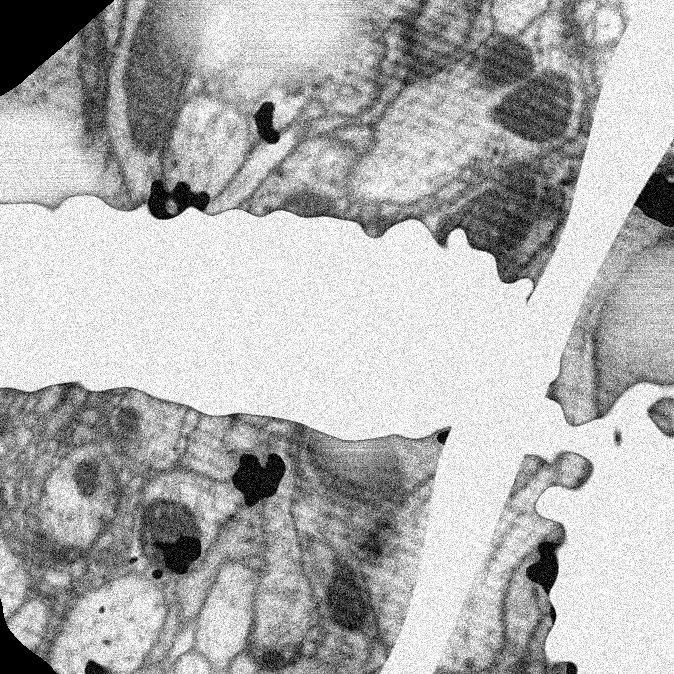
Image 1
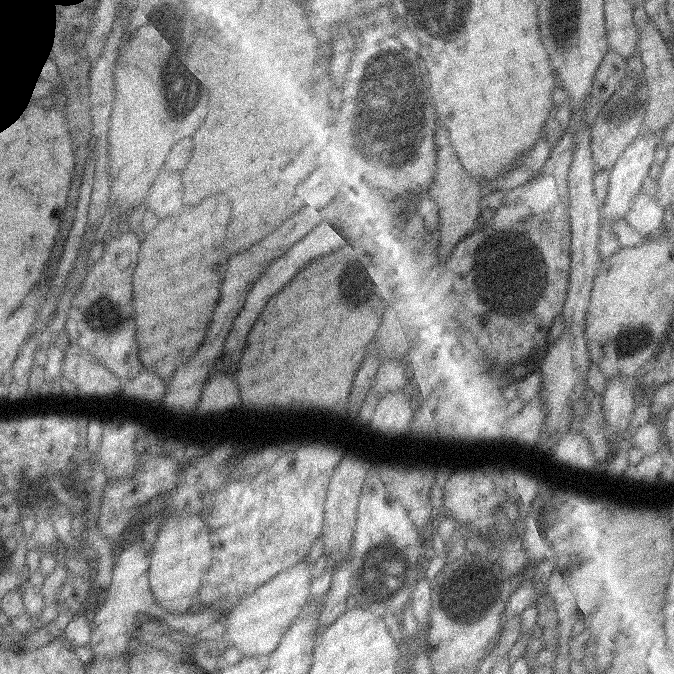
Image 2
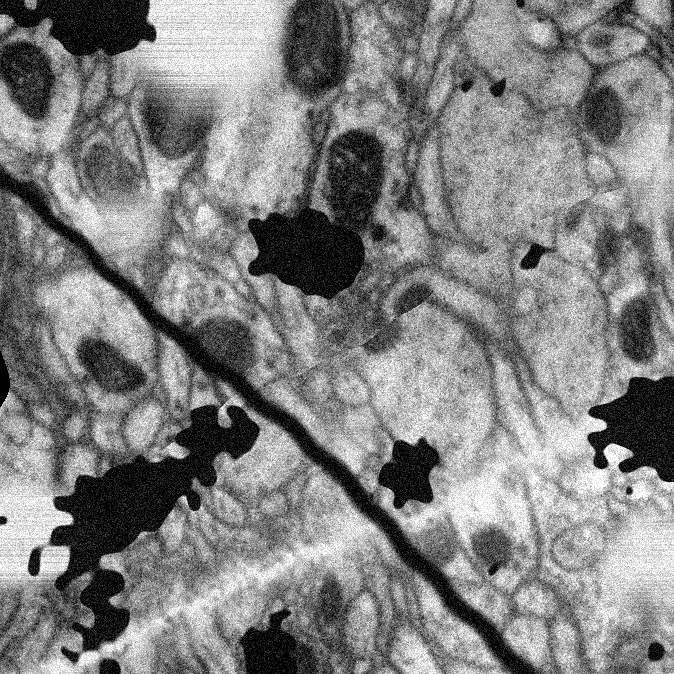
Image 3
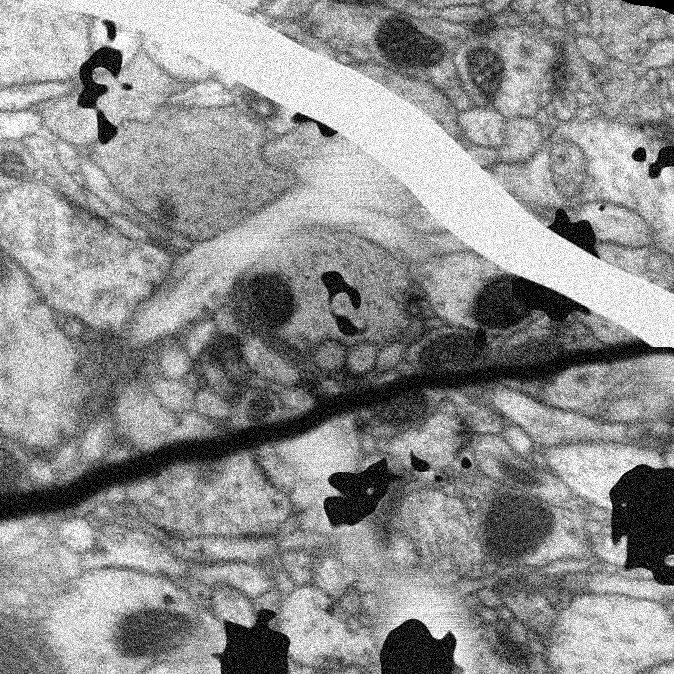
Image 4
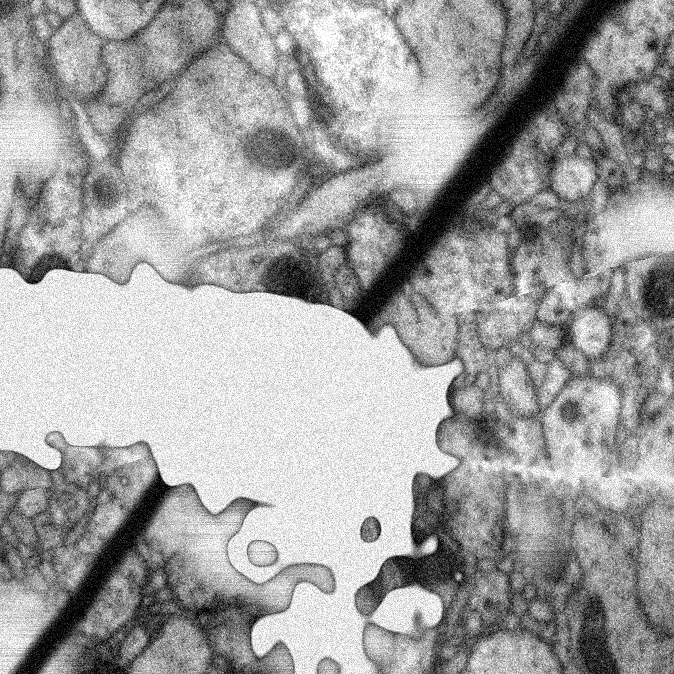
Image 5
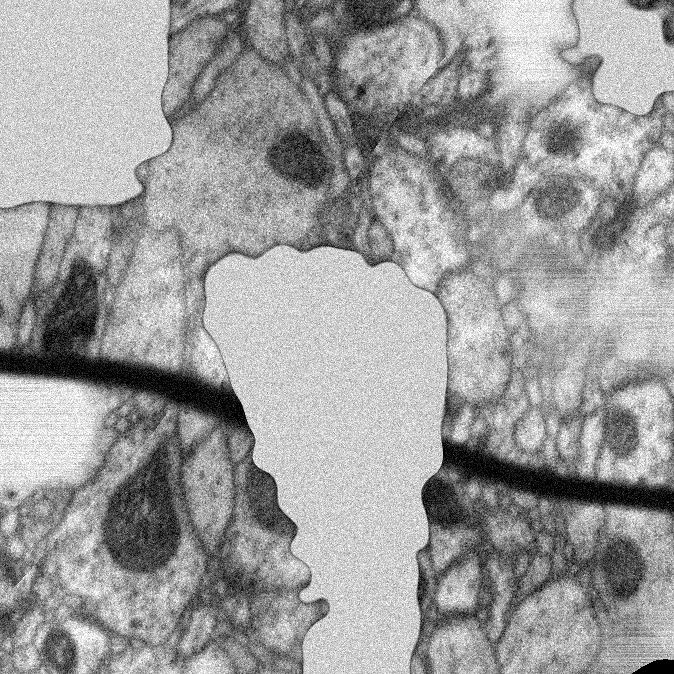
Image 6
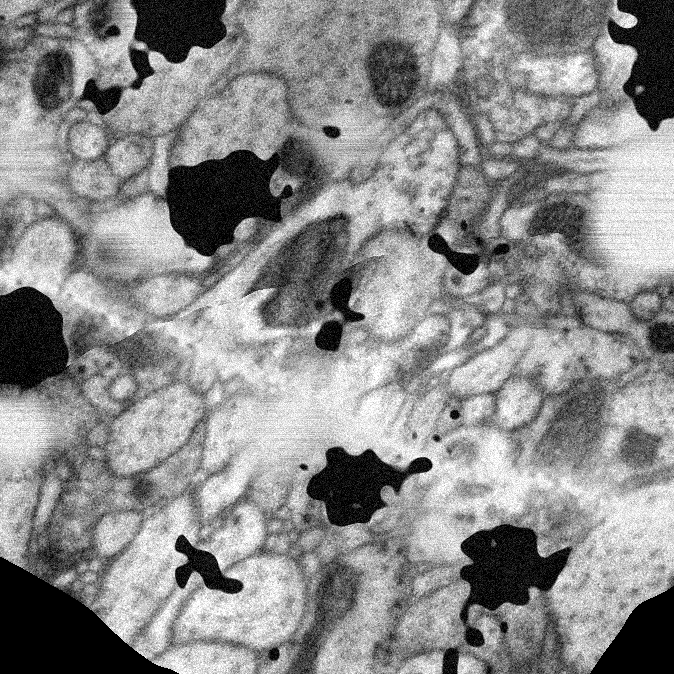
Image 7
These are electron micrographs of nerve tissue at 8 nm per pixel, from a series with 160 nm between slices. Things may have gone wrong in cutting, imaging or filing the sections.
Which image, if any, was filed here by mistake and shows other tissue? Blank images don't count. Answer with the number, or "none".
none

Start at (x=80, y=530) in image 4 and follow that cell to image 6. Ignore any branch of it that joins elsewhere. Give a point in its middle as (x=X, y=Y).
(x=657, y=173)

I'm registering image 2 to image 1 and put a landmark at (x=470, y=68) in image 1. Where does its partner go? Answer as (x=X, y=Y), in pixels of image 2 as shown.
(x=529, y=40)

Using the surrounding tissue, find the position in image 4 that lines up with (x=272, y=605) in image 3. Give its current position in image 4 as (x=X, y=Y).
(x=474, y=513)

